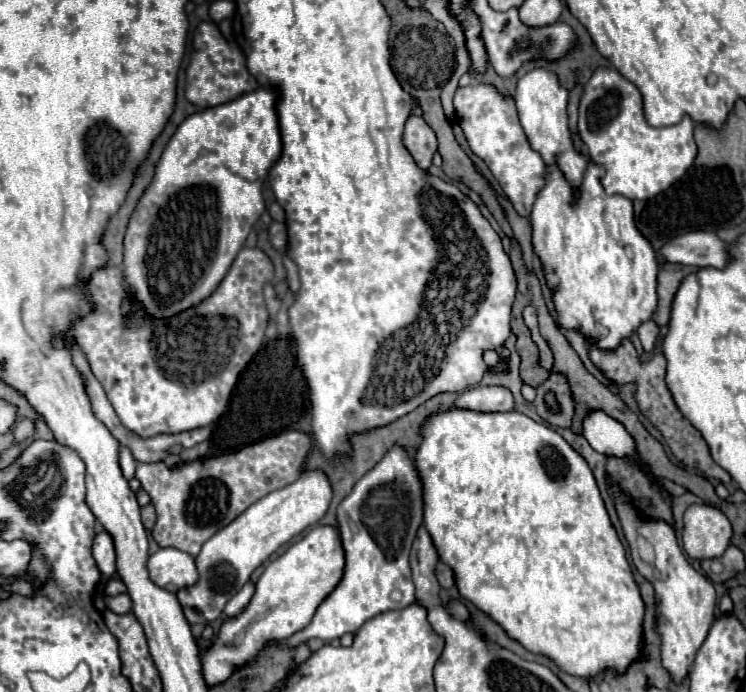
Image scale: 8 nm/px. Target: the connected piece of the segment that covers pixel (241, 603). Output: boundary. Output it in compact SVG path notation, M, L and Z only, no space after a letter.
M247 582L229 602L227 602L227 606L225 606L225 614L227 616L235 616L235 614L239 614L245 606L247 606L247 602L249 602L249 598L253 596L253 582Z

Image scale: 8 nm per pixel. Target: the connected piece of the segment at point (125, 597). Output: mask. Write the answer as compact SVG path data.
M119 594L119 596L113 596L113 598L105 598L105 604L109 610L117 612L117 614L125 614L125 612L131 612L131 598L129 594Z

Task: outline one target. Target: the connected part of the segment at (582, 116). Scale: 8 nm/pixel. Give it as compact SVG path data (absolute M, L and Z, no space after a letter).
M597 68L587 82L583 96L579 100L579 136L583 144L587 146L589 158L593 164L601 166L605 174L601 176L603 190L607 194L619 194L629 200L647 200L657 196L659 192L667 190L673 182L677 182L687 168L693 164L697 156L697 146L693 140L693 122L689 116L685 116L679 124L667 126L667 128L653 128L645 122L643 116L643 102L641 94L627 78L623 78L615 68Z

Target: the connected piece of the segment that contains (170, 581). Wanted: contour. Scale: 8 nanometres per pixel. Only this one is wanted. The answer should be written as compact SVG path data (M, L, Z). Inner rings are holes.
M159 548L149 556L147 568L151 580L169 592L193 586L199 580L195 558L177 548Z

